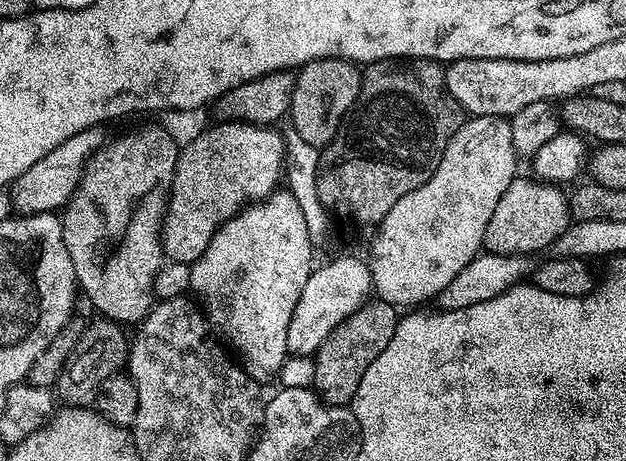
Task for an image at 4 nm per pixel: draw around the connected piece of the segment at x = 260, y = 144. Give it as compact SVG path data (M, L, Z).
M222 121L214 125L192 143L184 142L179 152L161 228L163 253L172 263L195 263L209 249L219 226L248 203L266 199L280 186L285 171L283 136L274 126Z

